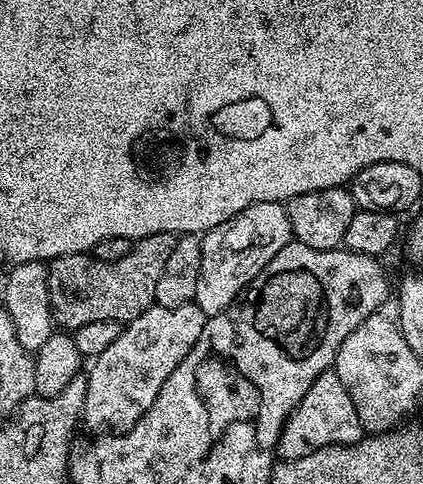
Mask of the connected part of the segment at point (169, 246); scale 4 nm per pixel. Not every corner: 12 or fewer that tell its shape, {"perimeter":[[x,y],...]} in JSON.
{"perimeter":[[153,233],[121,261],[62,255],[47,269],[56,324],[124,325],[155,303],[177,238]]}

